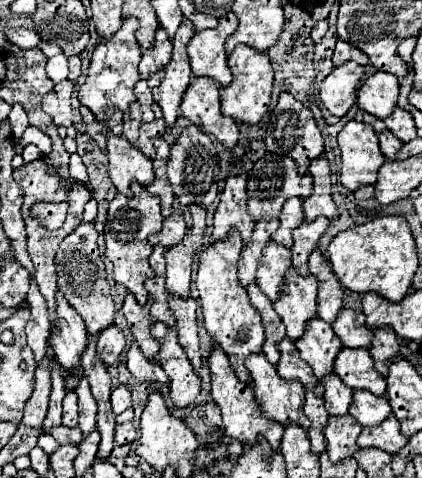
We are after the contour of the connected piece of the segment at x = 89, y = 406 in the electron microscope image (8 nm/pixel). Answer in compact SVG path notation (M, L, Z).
M86 378L80 380L80 384L76 386L76 396L78 396L78 414L80 414L80 430L84 436L88 436L88 432L96 426L96 412L98 412L98 406L96 406L96 400L90 392L90 384Z

